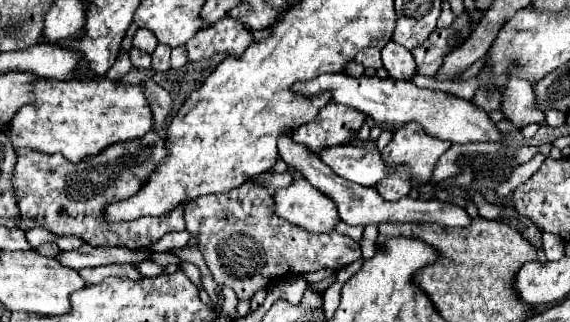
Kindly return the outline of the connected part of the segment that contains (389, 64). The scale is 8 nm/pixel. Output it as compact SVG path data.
M389 41L381 49L381 57L383 57L383 67L389 71L393 79L409 79L415 75L415 61L409 49L403 49L401 45Z

